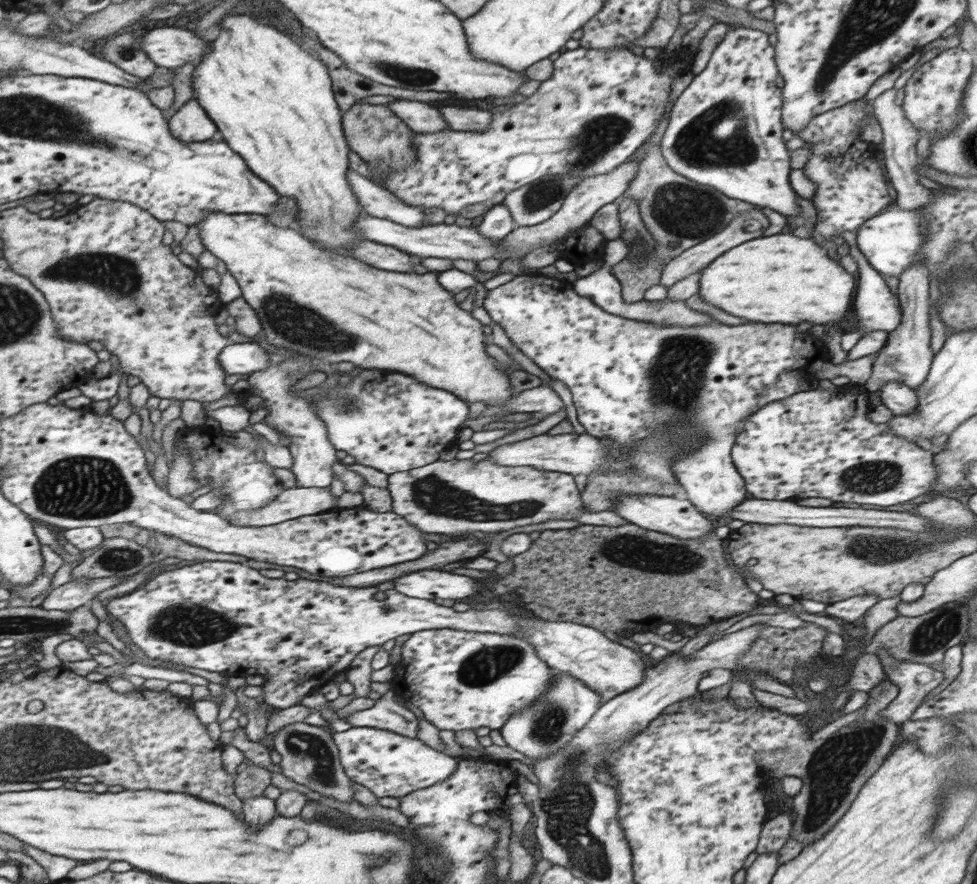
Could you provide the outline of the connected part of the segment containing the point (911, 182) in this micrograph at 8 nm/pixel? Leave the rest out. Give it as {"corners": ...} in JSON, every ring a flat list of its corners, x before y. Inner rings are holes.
{"corners":[[891,88,870,103,871,110,874,112,874,116,878,119,878,123,880,123,883,130,883,140,878,145,880,148,878,154,882,159,886,177,892,185,892,189,896,191,897,206,902,209,916,209,916,207,920,209,924,203,930,201,930,195,933,194,933,191,925,188,918,182,921,176,920,172,918,172,920,157,916,155,916,142,919,138,918,130,906,118,902,106,894,101,895,98,896,90]]}

